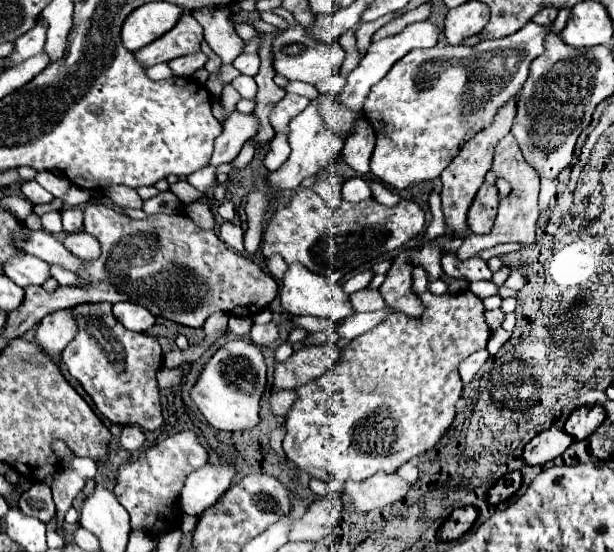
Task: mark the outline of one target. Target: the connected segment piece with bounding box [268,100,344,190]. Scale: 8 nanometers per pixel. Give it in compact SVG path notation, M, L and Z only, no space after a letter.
M312 100L310 106L298 114L290 124L288 124L288 142L292 148L292 154L286 162L286 166L282 166L276 172L270 172L268 182L274 188L282 188L282 190L294 190L300 186L300 182L306 176L314 176L318 172L322 172L326 166L332 164L332 160L338 156L338 152L344 146L344 138L338 136L336 132L332 132L324 122L322 122L322 114L320 114L320 102Z

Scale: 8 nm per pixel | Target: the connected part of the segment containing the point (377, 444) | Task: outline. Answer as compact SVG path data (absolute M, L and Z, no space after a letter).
M414 266L412 290L426 306L426 314L422 314L422 318L392 310L370 332L350 340L332 370L296 388L298 398L286 414L286 436L282 448L288 460L292 460L300 470L324 482L358 482L380 470L396 472L398 466L432 448L450 428L456 414L456 402L464 388L458 364L472 352L486 348L492 332L484 318L486 308L476 294L464 290L458 294L434 296L428 290L428 284L430 280L426 270L422 266Z

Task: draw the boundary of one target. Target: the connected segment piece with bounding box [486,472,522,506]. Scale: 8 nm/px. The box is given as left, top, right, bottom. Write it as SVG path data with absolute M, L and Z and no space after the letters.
M508 472L506 476L502 476L502 478L488 490L488 496L486 496L488 504L490 504L490 506L502 504L502 502L508 500L514 492L518 492L520 484L522 484L520 472Z

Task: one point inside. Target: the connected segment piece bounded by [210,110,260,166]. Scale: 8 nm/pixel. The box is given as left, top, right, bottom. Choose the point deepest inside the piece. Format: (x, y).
(239, 127)

